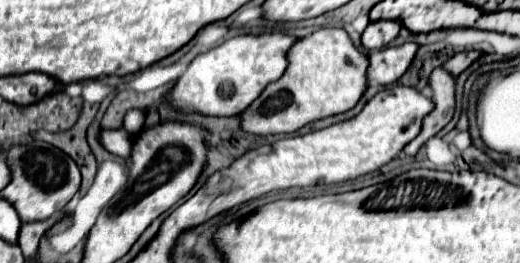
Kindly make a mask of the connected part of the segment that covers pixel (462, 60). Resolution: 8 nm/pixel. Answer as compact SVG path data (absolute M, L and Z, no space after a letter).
M460 52L460 54L454 54L452 58L448 58L442 68L452 74L452 76L458 76L460 72L464 72L476 58L480 56L480 52Z

